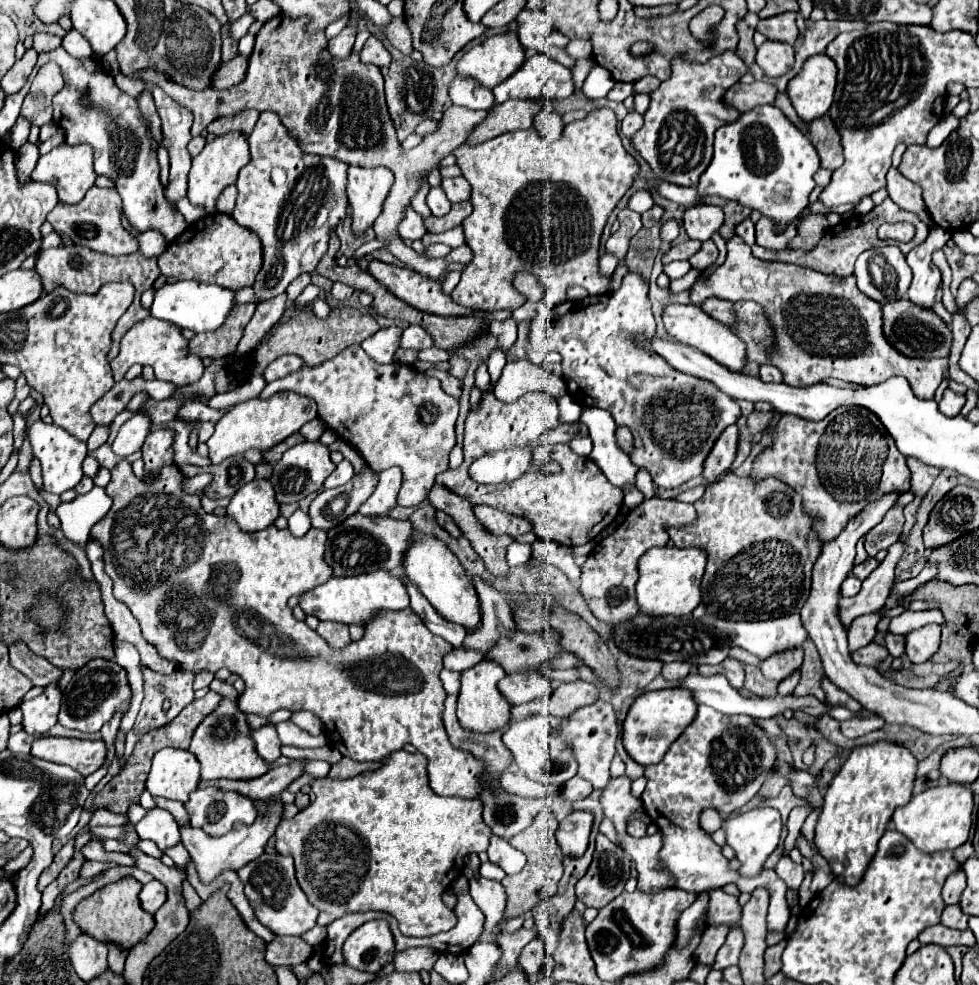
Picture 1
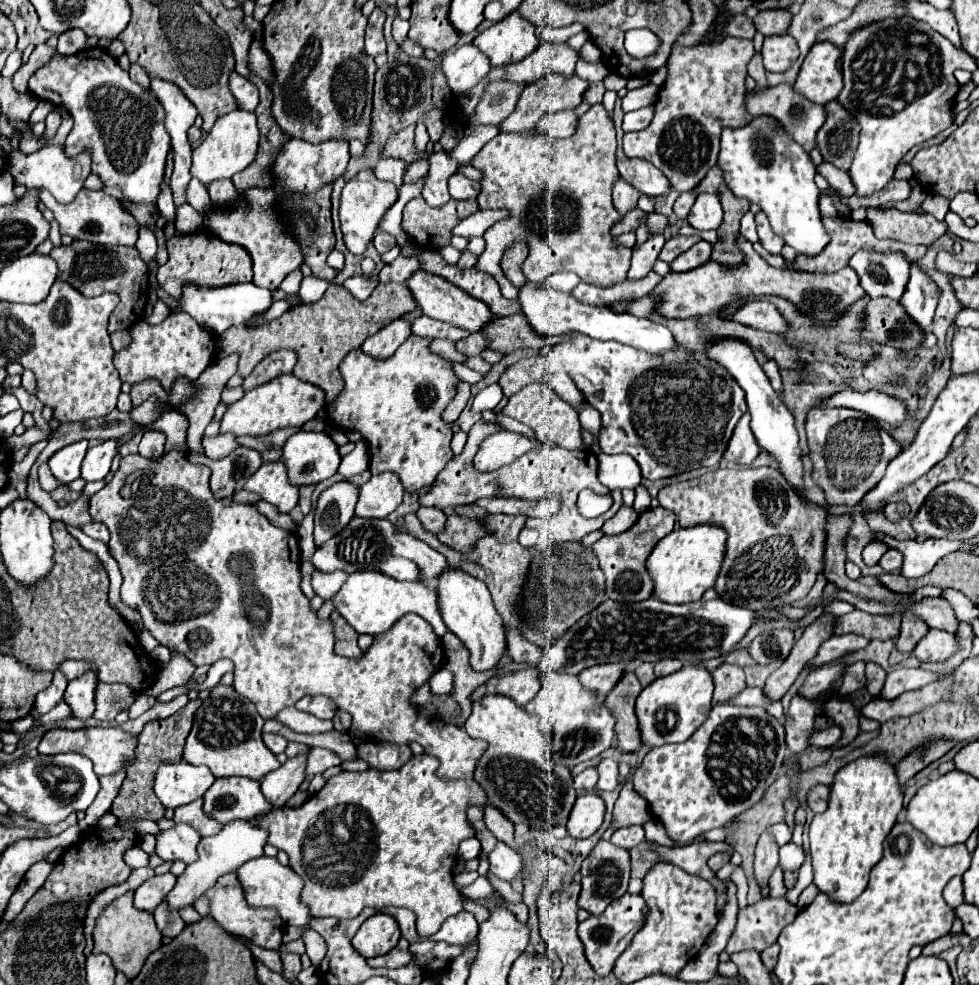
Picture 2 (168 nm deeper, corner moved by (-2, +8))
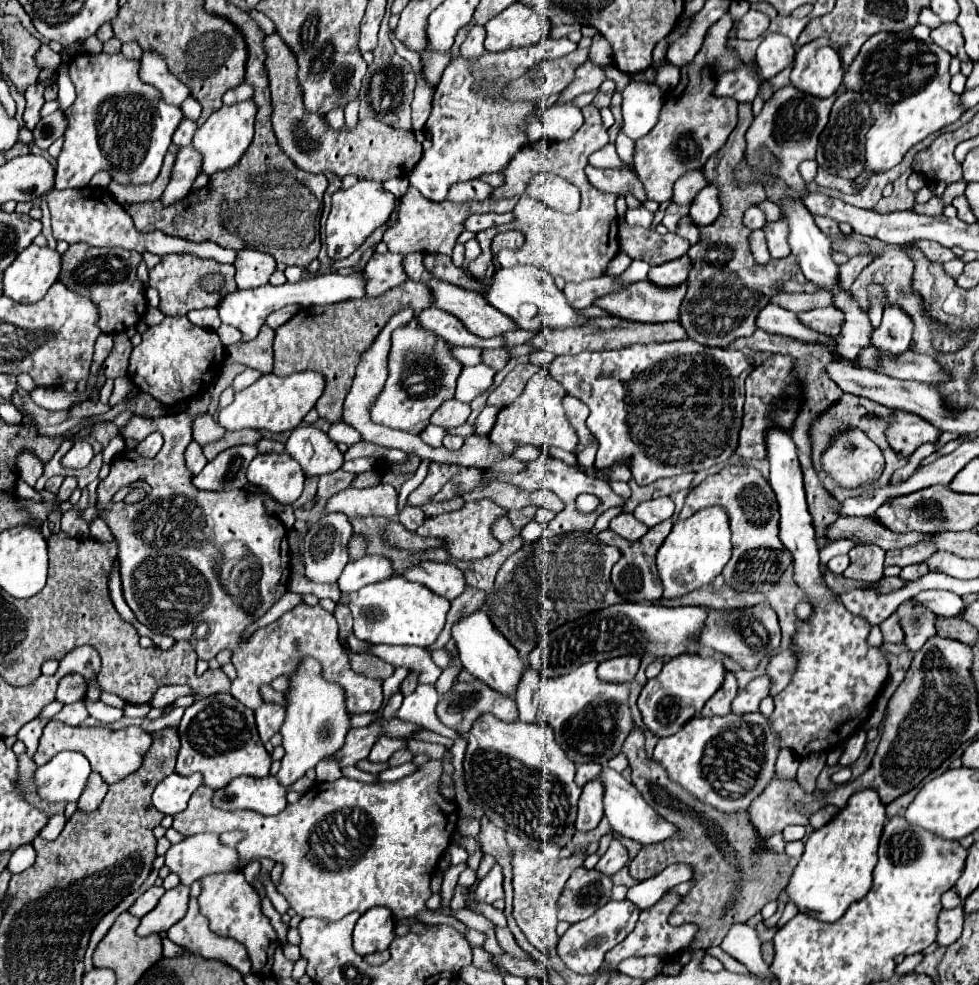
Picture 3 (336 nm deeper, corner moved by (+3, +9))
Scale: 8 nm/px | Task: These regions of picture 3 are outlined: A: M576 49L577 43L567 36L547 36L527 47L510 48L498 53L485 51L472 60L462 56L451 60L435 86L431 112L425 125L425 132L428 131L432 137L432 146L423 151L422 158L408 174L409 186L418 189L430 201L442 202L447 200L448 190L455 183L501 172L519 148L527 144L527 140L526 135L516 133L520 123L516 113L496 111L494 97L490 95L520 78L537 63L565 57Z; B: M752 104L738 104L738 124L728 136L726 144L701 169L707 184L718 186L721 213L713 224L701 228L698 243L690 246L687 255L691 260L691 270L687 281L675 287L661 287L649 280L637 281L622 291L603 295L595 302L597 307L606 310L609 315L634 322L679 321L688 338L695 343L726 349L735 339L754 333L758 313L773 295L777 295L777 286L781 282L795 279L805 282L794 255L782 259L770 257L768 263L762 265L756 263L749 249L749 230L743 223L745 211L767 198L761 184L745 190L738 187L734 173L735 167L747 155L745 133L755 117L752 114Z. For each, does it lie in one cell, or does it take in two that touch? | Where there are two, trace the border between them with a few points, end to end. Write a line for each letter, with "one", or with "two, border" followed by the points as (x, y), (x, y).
A: one
B: two, border (687, 281), (686, 292), (678, 311), (679, 320)

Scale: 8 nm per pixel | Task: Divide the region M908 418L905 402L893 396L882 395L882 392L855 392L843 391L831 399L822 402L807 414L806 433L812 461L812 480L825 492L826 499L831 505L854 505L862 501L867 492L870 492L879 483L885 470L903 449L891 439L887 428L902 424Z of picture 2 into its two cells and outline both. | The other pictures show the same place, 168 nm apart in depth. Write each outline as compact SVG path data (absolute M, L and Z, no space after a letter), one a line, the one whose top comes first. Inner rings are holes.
M843 391L822 402L820 407L844 407L863 412L878 421L883 428L902 424L908 418L905 402L882 392Z
M815 407L807 414L806 433L812 461L812 480L825 492L826 499L831 505L854 505L862 501L879 483L885 470L903 449L891 439L887 428L871 419L869 415L844 407Z

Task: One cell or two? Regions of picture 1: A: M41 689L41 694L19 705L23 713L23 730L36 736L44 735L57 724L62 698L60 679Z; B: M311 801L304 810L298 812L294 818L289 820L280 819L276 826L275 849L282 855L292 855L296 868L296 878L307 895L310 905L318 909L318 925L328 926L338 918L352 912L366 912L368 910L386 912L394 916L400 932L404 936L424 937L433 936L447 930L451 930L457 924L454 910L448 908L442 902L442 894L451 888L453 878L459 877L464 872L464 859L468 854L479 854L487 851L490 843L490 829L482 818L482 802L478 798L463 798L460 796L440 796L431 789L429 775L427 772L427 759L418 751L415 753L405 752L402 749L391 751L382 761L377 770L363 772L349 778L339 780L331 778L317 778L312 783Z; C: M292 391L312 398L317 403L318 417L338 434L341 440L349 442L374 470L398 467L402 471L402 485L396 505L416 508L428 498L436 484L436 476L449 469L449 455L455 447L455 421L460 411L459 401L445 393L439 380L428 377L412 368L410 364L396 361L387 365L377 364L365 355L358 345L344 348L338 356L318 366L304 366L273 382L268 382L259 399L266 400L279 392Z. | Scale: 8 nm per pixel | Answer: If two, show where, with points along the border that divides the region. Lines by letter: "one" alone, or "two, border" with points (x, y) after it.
A: one
B: one
C: one

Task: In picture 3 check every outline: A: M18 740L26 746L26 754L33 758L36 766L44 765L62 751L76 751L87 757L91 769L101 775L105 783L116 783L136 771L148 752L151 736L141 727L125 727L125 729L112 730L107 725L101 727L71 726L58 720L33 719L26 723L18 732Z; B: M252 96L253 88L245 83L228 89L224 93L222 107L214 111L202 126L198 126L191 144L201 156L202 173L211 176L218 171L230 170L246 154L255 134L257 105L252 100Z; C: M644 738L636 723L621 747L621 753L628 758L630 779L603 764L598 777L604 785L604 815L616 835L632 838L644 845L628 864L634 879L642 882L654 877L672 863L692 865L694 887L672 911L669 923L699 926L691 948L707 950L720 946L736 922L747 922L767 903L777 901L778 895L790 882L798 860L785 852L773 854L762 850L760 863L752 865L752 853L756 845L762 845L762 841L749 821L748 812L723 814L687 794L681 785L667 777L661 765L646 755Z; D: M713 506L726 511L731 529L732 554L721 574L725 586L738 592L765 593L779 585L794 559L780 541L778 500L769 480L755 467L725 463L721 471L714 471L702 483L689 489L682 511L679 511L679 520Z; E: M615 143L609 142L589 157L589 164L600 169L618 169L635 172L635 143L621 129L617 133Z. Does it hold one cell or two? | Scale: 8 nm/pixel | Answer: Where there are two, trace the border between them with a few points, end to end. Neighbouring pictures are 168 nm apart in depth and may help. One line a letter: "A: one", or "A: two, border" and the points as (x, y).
A: two, border (49, 720), (42, 729), (33, 757)
B: two, border (251, 98), (235, 102), (231, 105), (223, 104)
C: two, border (630, 779), (630, 782), (645, 801), (678, 830), (676, 834), (667, 839), (644, 846)
D: one
E: two, border (613, 143), (615, 152), (627, 164), (633, 167)

